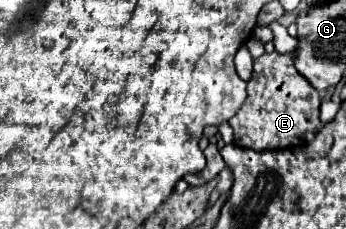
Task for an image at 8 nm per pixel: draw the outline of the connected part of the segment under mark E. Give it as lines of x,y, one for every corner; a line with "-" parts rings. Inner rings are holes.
262,54
254,60
254,72
248,80
248,98
230,120
234,130
234,144
250,150
280,150
298,144
306,144
322,128
318,118
320,92
310,86
310,82
298,74
294,66
296,54

